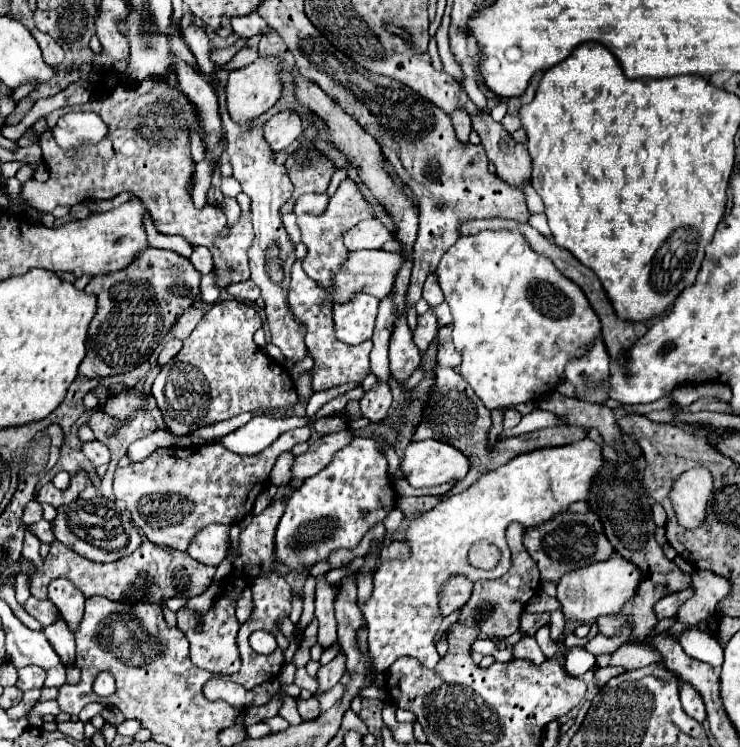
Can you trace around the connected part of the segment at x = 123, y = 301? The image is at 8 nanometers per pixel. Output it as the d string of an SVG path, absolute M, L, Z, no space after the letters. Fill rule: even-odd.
M157 248L143 250L123 270L91 278L85 292L97 296L97 312L89 324L87 354L79 366L79 376L105 378L143 364L171 330L175 318L193 304L199 294L199 280L201 274L187 258ZM125 284L147 288L125 288ZM101 336L105 338L101 340Z

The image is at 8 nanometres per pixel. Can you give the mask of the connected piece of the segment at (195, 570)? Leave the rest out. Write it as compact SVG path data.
M53 542L47 558L43 560L43 566L33 574L31 578L31 594L35 598L47 600L47 584L53 578L67 578L71 580L83 594L85 598L91 594L103 594L109 600L167 600L171 596L179 594L189 594L197 596L207 590L211 584L211 578L215 574L213 566L205 566L201 562L193 562L189 554L177 552L177 550L161 550L161 546L153 546L151 542L143 542L131 556L125 556L117 562L111 564L93 564L87 558L81 558L77 552L67 548L61 542Z

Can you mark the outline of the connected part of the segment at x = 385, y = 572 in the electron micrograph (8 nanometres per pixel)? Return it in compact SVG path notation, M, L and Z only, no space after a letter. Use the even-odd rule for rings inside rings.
M589 438L569 446L535 450L533 454L521 454L507 464L489 470L467 490L447 496L435 508L415 516L403 538L399 538L409 544L409 558L383 562L373 576L371 598L361 606L369 628L373 666L385 672L397 658L415 656L425 668L433 668L439 662L433 636L441 626L437 610L441 582L451 574L465 574L473 582L495 580L507 574L511 568L511 552L507 550L505 540L507 526L519 522L525 528L535 528L565 512L569 504L585 500L591 480L601 466L601 448ZM477 540L489 540L499 548L501 562L497 568L479 570L469 566L467 552Z

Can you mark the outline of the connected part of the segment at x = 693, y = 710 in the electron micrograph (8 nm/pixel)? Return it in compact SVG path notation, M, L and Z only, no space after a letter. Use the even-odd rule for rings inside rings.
M679 682L679 692L681 692L681 704L683 704L683 710L691 716L691 718L695 718L697 722L703 722L705 718L707 718L707 714L705 714L705 704L703 704L703 698L701 698L701 694L693 688L693 686L689 686L687 682Z

